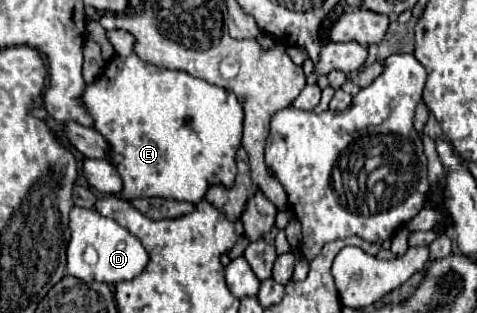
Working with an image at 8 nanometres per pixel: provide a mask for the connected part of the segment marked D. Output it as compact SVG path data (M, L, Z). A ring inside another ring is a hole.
M74 208L70 212L70 228L72 228L72 238L68 244L68 274L82 280L82 282L104 282L104 284L118 284L122 280L132 280L136 278L148 264L148 252L144 250L142 242L132 236L126 228L116 224L110 218L100 216L94 210L86 208ZM86 246L94 246L98 252L98 262L96 264L86 264L82 258L82 252Z

